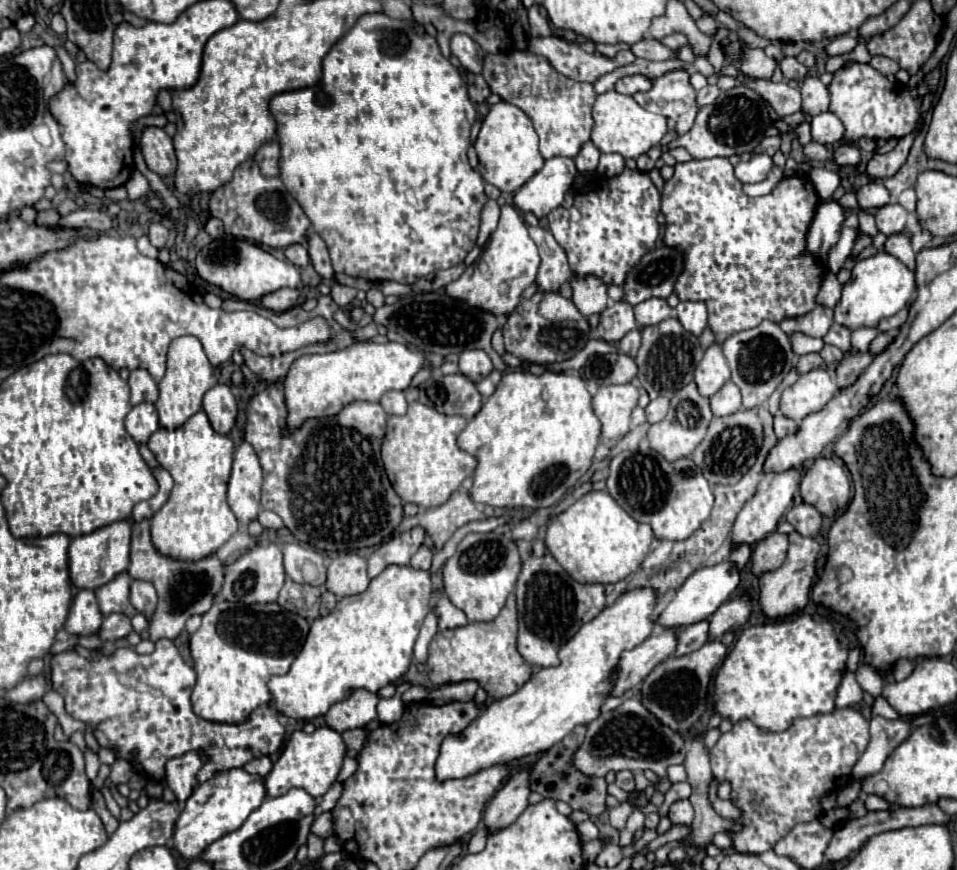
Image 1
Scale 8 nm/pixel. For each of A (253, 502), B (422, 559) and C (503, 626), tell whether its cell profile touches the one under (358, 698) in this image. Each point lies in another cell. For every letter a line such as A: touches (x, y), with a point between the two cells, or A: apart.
A: apart
B: apart
C: apart

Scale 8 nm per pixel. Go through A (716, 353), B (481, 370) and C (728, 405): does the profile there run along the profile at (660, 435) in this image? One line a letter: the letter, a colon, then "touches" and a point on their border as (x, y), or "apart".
A: touches (697, 387)
B: apart
C: touches (710, 405)

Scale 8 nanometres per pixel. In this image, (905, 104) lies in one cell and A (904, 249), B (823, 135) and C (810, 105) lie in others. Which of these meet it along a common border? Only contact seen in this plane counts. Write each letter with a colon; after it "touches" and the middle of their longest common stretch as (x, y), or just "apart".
A: apart
B: touches (841, 122)
C: touches (830, 97)

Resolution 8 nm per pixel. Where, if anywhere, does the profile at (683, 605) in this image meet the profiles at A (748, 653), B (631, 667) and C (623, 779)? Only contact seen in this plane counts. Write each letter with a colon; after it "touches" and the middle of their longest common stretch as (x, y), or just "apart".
A: apart
B: touches (671, 626)
C: apart

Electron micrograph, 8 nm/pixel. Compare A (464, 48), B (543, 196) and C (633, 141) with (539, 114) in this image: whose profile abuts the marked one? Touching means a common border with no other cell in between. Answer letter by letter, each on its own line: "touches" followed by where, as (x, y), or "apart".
A: touches (482, 62)
B: touches (561, 156)
C: touches (592, 117)

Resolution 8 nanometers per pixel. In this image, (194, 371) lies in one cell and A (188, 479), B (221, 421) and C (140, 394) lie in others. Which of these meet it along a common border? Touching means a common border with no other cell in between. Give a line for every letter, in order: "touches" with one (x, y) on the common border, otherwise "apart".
A: touches (182, 424)
B: touches (206, 392)
C: touches (158, 392)

